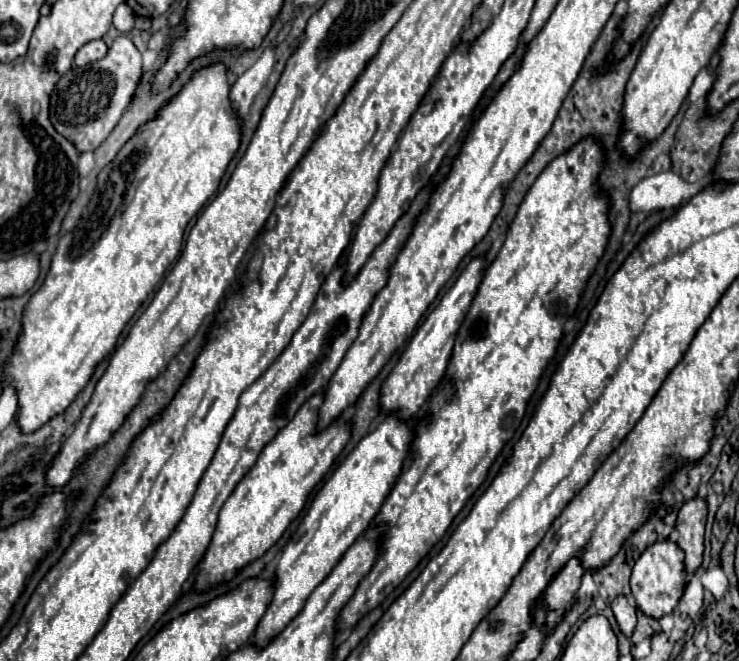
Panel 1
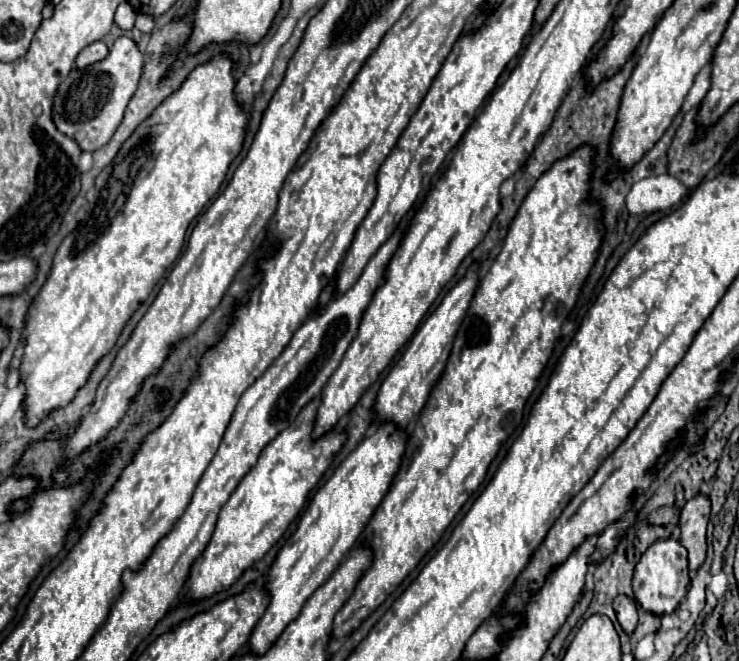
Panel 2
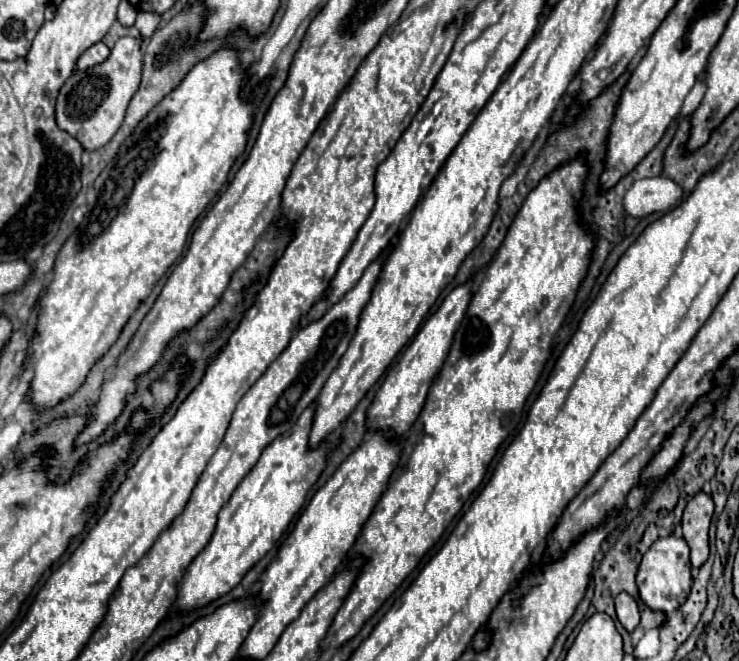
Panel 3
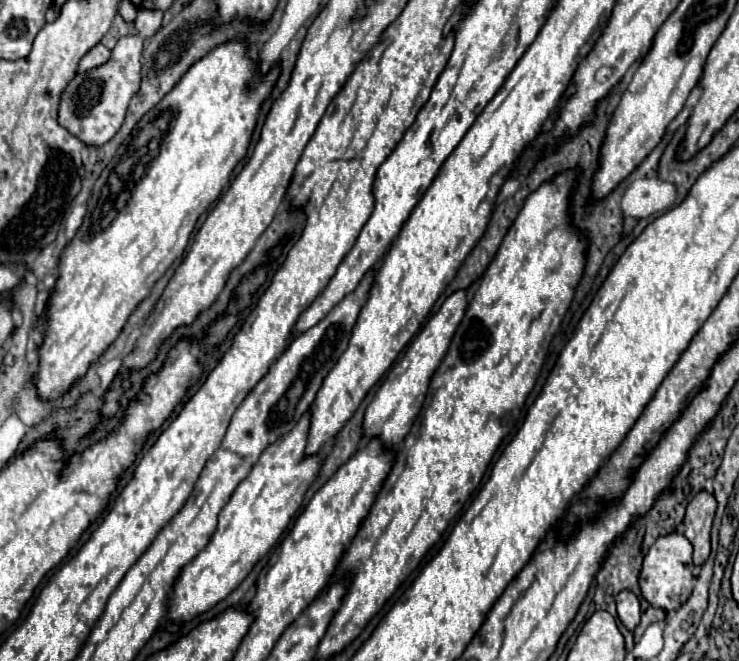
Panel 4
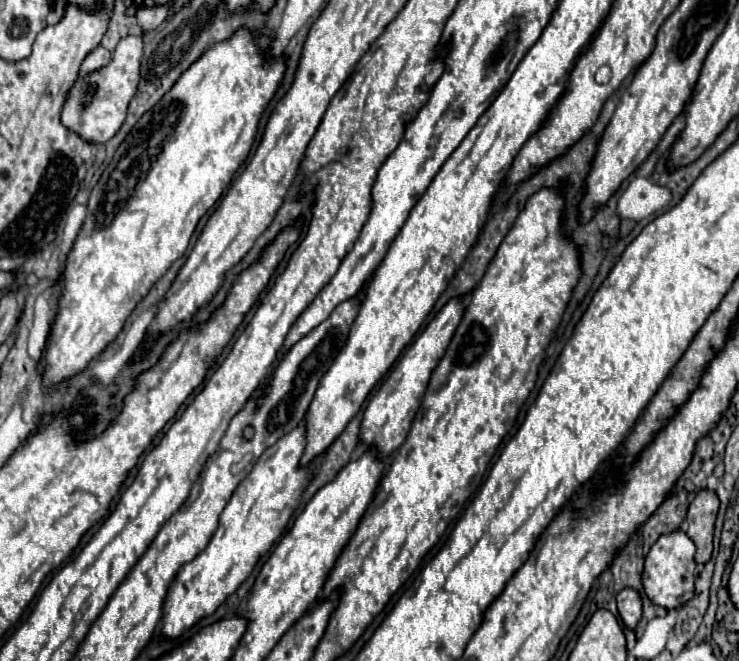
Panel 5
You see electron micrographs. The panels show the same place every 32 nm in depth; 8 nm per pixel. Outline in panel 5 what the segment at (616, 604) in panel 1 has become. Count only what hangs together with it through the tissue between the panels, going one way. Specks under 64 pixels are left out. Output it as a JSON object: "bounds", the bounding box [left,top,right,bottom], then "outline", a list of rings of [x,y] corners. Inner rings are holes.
{"bounds":[616,590,642,628],"outline":[[[622,590],[616,596],[618,612],[628,628],[636,628],[636,624],[642,618],[642,598],[636,590]]]}

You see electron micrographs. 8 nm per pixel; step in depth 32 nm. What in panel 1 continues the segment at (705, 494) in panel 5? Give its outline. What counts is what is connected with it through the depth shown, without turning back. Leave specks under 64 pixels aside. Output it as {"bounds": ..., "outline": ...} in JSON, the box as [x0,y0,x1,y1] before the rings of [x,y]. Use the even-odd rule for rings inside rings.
{"bounds":[676,498,708,574],"outline":[[[704,498],[688,500],[678,512],[678,520],[676,520],[676,528],[680,532],[678,546],[686,552],[688,574],[694,574],[694,570],[702,564],[706,516],[708,516],[708,504]]]}

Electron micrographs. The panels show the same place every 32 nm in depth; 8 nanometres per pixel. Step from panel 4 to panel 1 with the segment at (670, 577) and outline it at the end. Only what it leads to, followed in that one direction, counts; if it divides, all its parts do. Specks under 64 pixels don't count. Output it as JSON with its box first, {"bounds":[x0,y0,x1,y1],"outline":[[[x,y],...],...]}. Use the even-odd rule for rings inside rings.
{"bounds":[630,540,686,618],"outline":[[[672,540],[652,544],[650,548],[646,548],[646,552],[634,564],[630,586],[632,586],[632,596],[636,600],[636,606],[644,614],[648,614],[652,618],[660,618],[664,614],[674,612],[674,608],[682,600],[684,588],[686,588],[684,550],[680,550],[680,546]]]}

